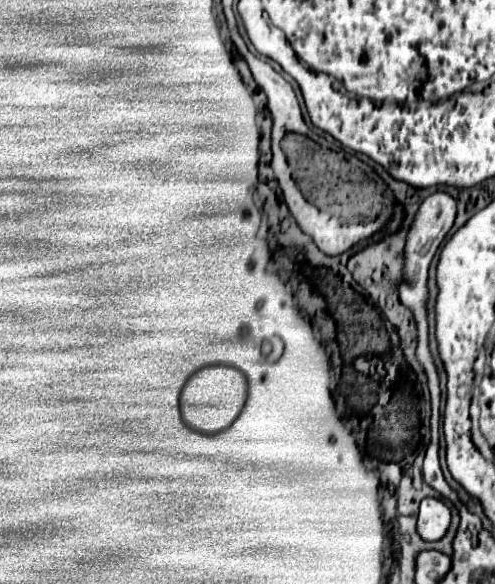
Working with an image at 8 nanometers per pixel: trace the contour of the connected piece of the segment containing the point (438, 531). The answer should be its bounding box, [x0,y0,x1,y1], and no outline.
[418,497,452,541]

